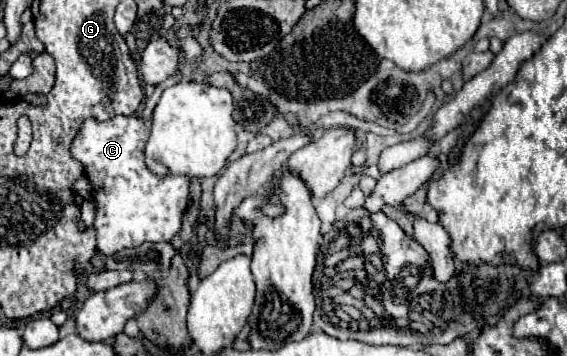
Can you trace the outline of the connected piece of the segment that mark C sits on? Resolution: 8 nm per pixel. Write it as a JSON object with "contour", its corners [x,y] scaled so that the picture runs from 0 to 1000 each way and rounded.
{"contour":[[[201,326],[190,343],[152,337],[141,376],[131,388],[127,438],[148,461],[148,489],[162,517],[169,562],[169,663],[173,702],[198,719],[219,697],[240,697],[254,680],[300,680],[307,657],[317,652],[321,601],[332,579],[332,494],[275,494],[254,461],[254,410],[265,382],[265,360],[243,326]]]}

